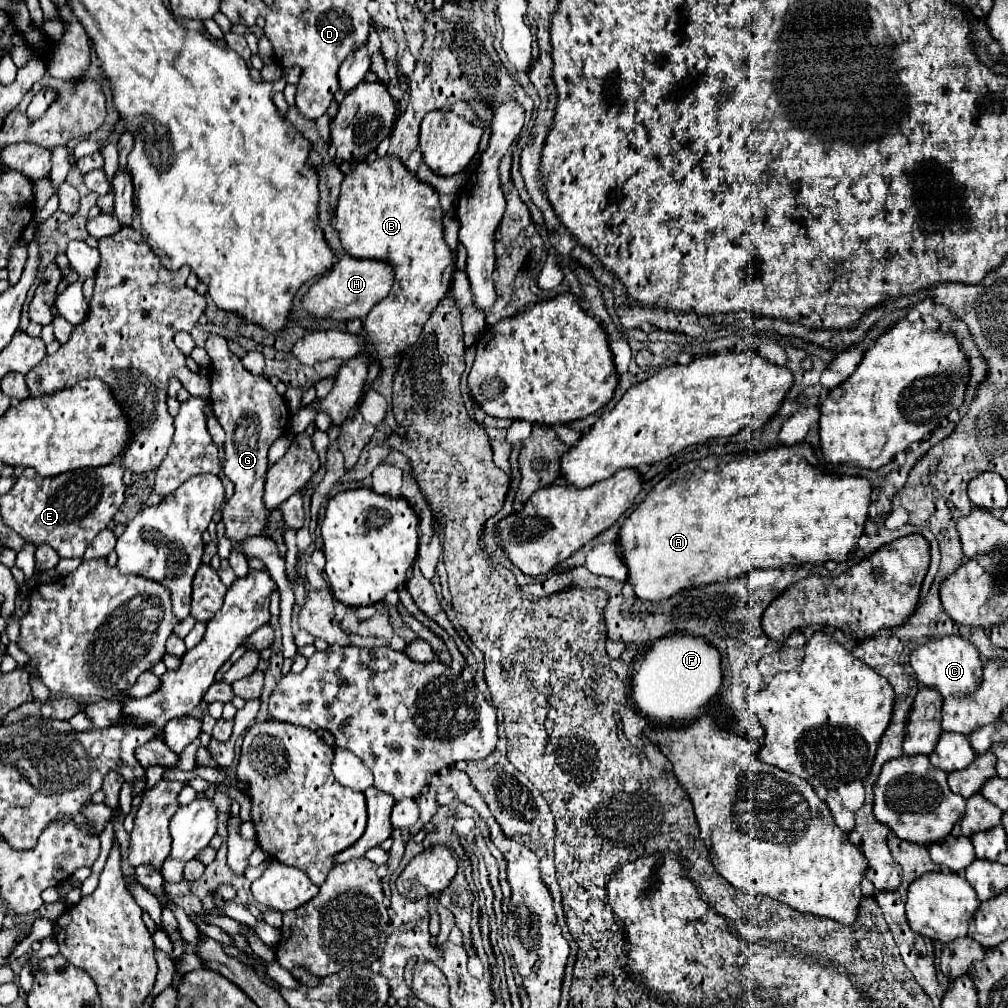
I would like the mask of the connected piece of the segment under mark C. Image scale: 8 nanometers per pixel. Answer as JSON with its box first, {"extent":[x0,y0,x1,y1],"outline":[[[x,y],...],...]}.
{"extent":[910,636,984,698],"outline":[[[944,636],[940,640],[930,640],[922,644],[912,652],[910,666],[922,686],[940,692],[944,698],[958,696],[958,694],[962,696],[972,694],[982,682],[982,668],[984,668],[980,660],[980,652],[966,638],[958,638],[958,636]]]}

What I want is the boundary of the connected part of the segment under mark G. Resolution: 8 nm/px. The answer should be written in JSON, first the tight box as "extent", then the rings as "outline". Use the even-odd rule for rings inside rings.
{"extent":[204,334,304,558],"outline":[[[210,334],[204,348],[212,360],[210,366],[218,368],[214,378],[222,382],[222,392],[220,392],[220,386],[214,386],[210,404],[214,408],[214,414],[218,418],[220,426],[226,432],[222,472],[234,482],[234,496],[228,498],[228,502],[222,510],[222,518],[226,524],[226,536],[232,540],[246,540],[246,538],[254,538],[254,536],[270,538],[276,542],[278,554],[284,558],[288,552],[288,548],[284,544],[284,530],[288,530],[288,528],[300,530],[304,524],[303,496],[298,492],[286,500],[282,506],[278,506],[278,510],[282,512],[284,528],[270,530],[270,532],[268,532],[270,510],[266,510],[262,496],[264,496],[264,482],[266,482],[266,472],[268,472],[268,448],[272,446],[272,442],[276,438],[280,438],[282,428],[288,424],[288,416],[290,416],[288,406],[266,376],[254,376],[242,366],[240,358],[230,352],[226,338]],[[246,416],[252,416],[256,426],[246,430],[244,438],[240,440],[242,432],[236,434],[236,426],[238,426],[240,418],[246,418]]]}

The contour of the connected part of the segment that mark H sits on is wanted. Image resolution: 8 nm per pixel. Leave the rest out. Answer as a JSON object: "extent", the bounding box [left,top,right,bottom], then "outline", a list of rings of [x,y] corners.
{"extent":[304,254,394,320],"outline":[[[344,254],[338,264],[326,272],[304,296],[304,308],[316,318],[332,318],[332,320],[364,320],[374,304],[384,300],[392,288],[394,270],[388,262],[382,260],[356,260]]]}

